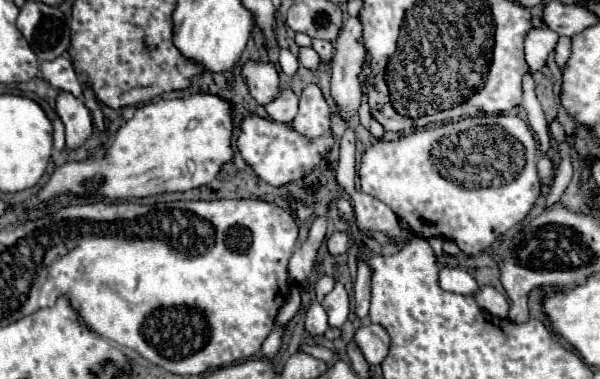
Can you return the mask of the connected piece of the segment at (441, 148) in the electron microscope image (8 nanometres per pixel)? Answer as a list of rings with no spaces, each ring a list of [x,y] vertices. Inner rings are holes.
[[[487,115],[405,135],[391,143],[377,141],[363,155],[359,179],[361,191],[389,205],[419,237],[445,237],[455,241],[467,255],[477,255],[533,211],[541,195],[541,181],[535,165],[535,147],[529,145],[525,121],[509,115]]]

